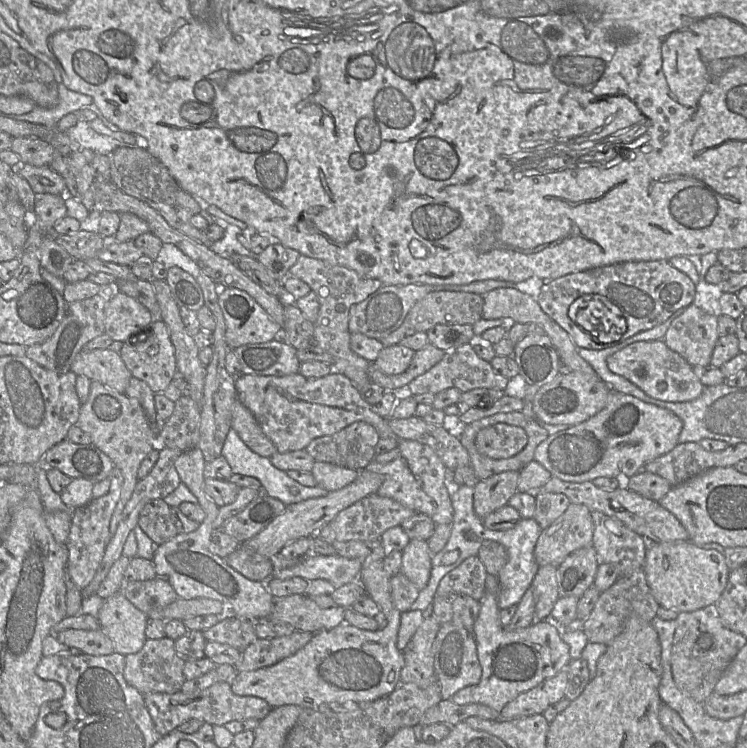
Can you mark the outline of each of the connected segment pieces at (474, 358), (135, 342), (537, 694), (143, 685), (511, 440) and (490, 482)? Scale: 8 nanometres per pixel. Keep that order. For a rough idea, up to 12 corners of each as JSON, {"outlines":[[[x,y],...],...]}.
{"outlines":[[[470,343],[444,351],[408,384],[412,395],[448,388],[505,390],[509,379]],[[155,319],[119,352],[132,377],[163,393],[176,376],[169,329]],[[565,668],[508,702],[500,719],[543,714],[565,697]],[[168,637],[125,655],[124,678],[141,694],[181,690],[185,658]],[[519,426],[481,429],[478,452],[492,459],[518,454],[528,436]],[[504,471],[473,485],[483,519],[516,493],[520,472]]]}

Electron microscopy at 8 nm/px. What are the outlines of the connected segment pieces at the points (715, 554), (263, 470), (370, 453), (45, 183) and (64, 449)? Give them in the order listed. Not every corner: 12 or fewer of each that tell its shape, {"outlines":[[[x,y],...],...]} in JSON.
{"outlines":[[[688,541],[647,549],[647,584],[678,613],[714,605],[730,570]],[[231,428],[222,456],[286,506],[323,497],[253,452]],[[358,421],[315,438],[305,450],[315,461],[361,471],[379,439]],[[49,166],[17,172],[36,195],[66,195],[64,177]],[[68,439],[46,462],[94,484],[110,476],[112,460],[93,444]]]}

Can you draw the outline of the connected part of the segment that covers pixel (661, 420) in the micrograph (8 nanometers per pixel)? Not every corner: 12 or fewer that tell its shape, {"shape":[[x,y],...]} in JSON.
{"shape":[[611,390],[537,446],[563,481],[628,477],[677,444],[682,420]]}

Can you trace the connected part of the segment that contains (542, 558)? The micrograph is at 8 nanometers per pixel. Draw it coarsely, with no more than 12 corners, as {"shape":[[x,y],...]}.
{"shape":[[570,503],[542,530],[537,564],[559,567],[593,546],[588,507]]}

